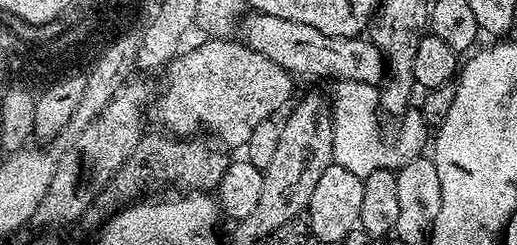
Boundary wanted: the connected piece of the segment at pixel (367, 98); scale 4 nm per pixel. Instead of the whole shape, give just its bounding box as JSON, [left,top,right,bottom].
[330,81,430,179]

